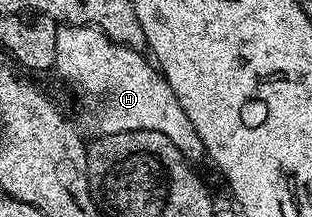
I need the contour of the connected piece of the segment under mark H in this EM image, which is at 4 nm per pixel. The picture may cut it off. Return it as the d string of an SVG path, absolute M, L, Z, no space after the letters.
M60 25L57 29L57 61L53 71L84 94L84 101L95 110L91 117L99 135L156 131L169 137L169 141L173 141L173 145L177 145L189 161L202 160L205 155L203 142L201 137L197 137L197 129L193 129L193 121L189 121L185 109L181 109L177 93L173 93L156 64L146 54L139 54L143 53L126 43L113 42L98 27Z

